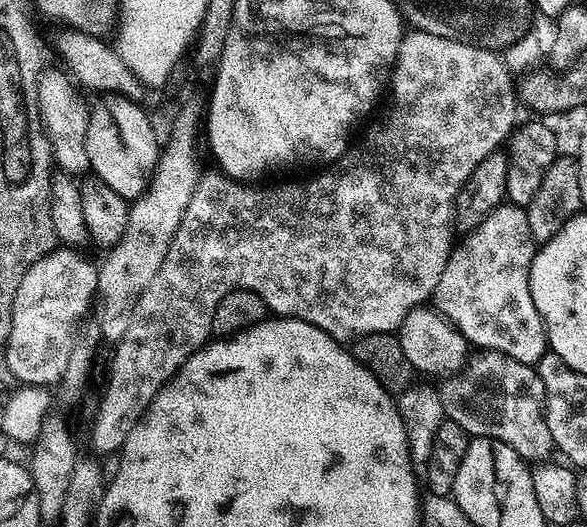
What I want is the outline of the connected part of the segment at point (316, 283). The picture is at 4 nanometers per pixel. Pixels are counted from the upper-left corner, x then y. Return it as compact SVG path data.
M412 29L404 33L395 57L395 65L389 79L391 99L387 102L387 111L384 112L380 122L372 121L366 127L367 146L375 150L375 154L353 155L352 153L346 159L347 171L344 174L319 174L308 182L283 182L280 186L248 184L238 178L228 178L222 172L204 173L193 192L193 200L189 200L189 208L185 208L185 216L181 216L181 224L173 236L173 244L169 244L169 252L165 252L165 260L162 261L157 276L149 280L149 288L145 288L137 304L133 304L133 316L129 316L129 328L125 328L125 336L121 336L121 340L114 343L112 350L115 351L111 354L111 371L107 374L107 387L102 388L100 407L89 422L91 446L96 450L94 453L106 456L118 454L123 449L129 432L149 408L157 392L183 367L185 360L189 360L189 356L193 356L193 352L197 352L212 337L213 312L217 312L217 304L221 304L221 296L229 292L234 290L257 292L257 296L265 300L268 311L272 315L305 320L321 328L321 332L340 340L354 340L363 334L390 334L398 331L407 313L417 306L424 305L434 295L437 280L441 280L441 272L445 272L445 264L453 249L451 230L453 231L455 220L455 198L461 192L465 180L469 180L473 168L477 168L477 164L481 164L485 156L496 153L510 138L511 131L516 129L517 86L513 78L511 82L511 74L507 71L506 64L499 58L502 57L496 51L477 48L467 42L458 42L456 38L433 36L424 30Z

